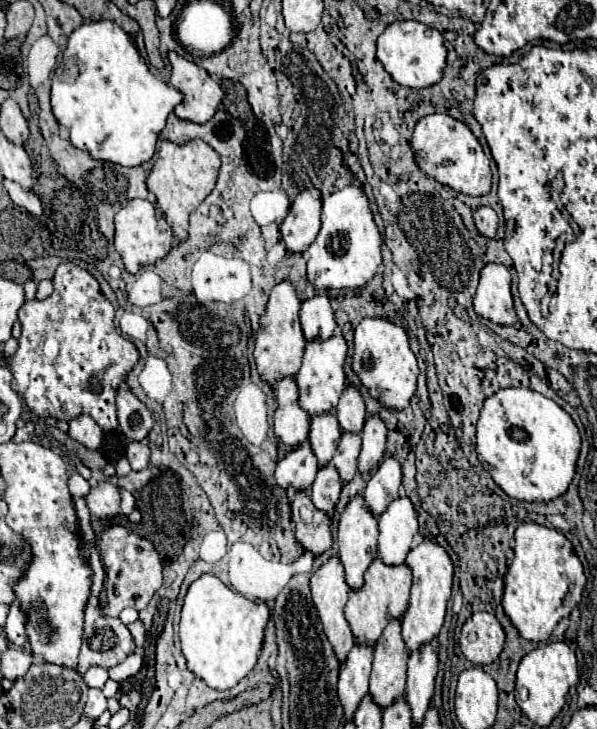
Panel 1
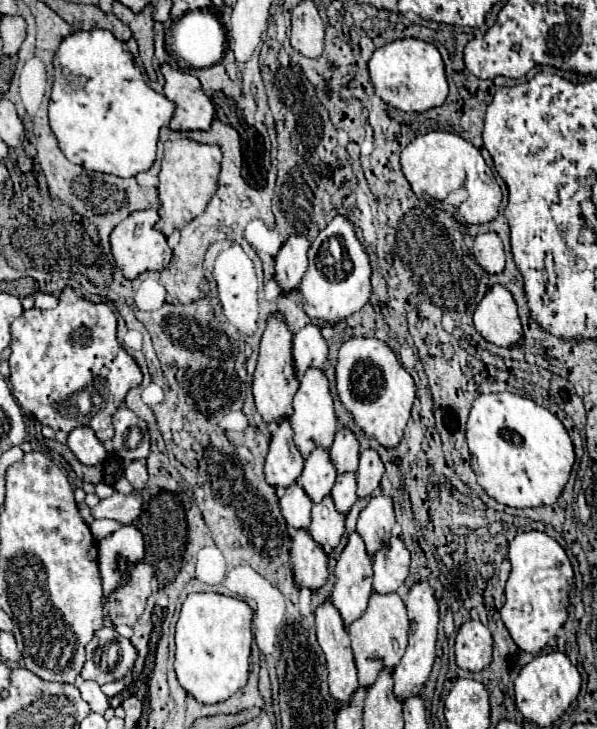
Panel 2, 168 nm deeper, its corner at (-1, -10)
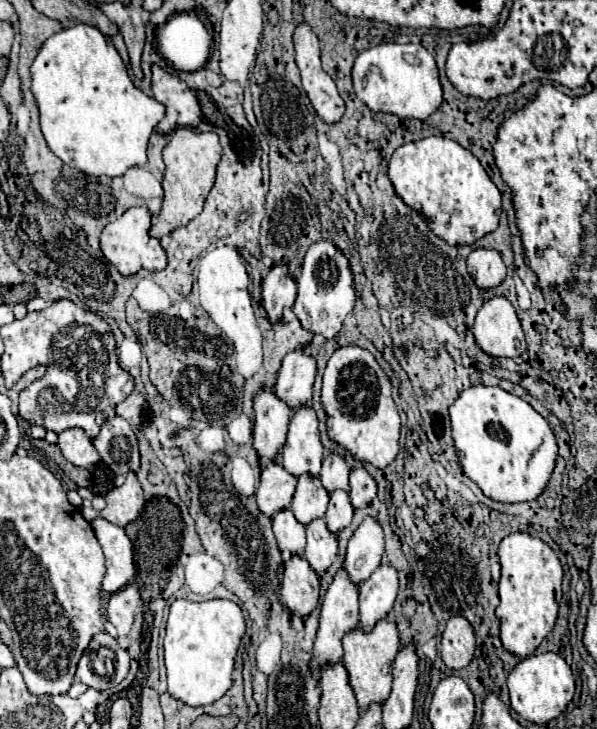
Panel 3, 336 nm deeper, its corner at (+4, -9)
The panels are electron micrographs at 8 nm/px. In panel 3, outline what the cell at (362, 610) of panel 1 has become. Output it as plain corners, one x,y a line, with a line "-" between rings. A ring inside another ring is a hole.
388,620
378,622
376,630
372,630
372,634
360,634
360,628
354,628
352,634
344,636
342,646
344,646
342,664
348,672
348,682
354,690
360,712
366,712
372,702
384,704
384,700
390,696
392,664
394,664
394,658
400,650
400,636
398,636
396,624
388,622

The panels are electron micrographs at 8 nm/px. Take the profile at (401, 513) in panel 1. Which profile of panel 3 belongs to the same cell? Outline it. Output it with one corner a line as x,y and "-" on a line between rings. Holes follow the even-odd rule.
380,564
378,570
360,586
360,630
372,632
374,626
390,616
398,592
398,572
388,564

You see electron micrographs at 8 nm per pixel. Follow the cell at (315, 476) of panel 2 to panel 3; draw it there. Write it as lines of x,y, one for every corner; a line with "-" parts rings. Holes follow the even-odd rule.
298,478
296,494
292,500
292,514
300,524
310,524
316,518
324,518
328,506
328,494
320,486
318,478

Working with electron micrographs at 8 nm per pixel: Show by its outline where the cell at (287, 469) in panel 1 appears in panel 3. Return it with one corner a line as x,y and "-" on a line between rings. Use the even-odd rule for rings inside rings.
282,510
280,514
276,514
276,518
272,518
272,530
274,530
276,542
278,542
278,550
284,556
302,556
304,554
304,546
306,546
304,526
300,526
300,522
296,522
296,518
290,510

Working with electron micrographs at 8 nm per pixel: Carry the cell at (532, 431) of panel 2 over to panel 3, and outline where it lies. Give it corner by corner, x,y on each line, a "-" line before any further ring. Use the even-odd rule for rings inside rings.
472,386
450,406
454,448
466,476
498,502
528,502
542,494
558,446
548,422
522,398
494,386

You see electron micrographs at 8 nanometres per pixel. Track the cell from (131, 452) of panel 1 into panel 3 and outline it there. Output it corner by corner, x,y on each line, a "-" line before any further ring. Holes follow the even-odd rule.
134,472
126,474
124,486
115,487
112,492
106,494
106,504
108,506
102,512
86,510
86,506
80,508
80,512
88,522
96,516
102,516
108,522
122,526
122,528
138,518
140,510
144,508
144,494
142,494
142,486

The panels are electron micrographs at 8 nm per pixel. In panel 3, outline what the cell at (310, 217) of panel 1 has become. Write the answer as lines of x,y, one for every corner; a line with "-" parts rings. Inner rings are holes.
274,266
262,282
262,306
268,320
274,324
284,318
284,310
296,300
296,280
290,278
286,266

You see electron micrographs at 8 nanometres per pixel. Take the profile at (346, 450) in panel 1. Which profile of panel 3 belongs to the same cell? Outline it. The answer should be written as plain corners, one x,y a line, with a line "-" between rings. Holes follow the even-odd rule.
336,490
336,494
330,494
330,504
324,520
326,520
326,528
332,534
338,534
340,530
344,530
352,522
352,514
354,514
354,508
344,490

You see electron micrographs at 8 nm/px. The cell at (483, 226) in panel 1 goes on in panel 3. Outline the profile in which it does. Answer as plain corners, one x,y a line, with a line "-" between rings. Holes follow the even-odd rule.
478,248
468,256
468,272
480,290
490,290
506,278
506,266
496,250

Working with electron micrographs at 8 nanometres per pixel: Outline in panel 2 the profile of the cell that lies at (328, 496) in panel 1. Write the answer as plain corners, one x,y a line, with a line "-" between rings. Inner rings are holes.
327,495
321,503
313,505
309,533
325,549
325,553
331,553
333,547
339,545
343,529
345,529
345,517
333,507
331,495

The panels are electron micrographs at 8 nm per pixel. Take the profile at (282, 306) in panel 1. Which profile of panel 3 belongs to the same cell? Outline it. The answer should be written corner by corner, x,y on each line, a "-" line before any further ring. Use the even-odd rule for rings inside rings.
262,390
256,394
254,414
254,450
258,458
266,462
278,462
282,446
286,442
292,410
280,398
276,398
272,390

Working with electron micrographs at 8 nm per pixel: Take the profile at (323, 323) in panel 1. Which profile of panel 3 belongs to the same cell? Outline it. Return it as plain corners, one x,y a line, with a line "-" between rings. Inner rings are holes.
302,350
286,354
282,368
278,372
274,394
282,402
286,402
292,410
306,406
312,400
314,374
316,374
316,360
312,356
304,356

